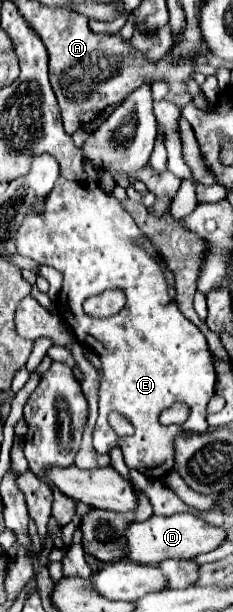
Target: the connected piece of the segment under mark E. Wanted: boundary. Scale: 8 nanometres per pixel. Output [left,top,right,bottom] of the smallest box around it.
[16,178,216,480]

